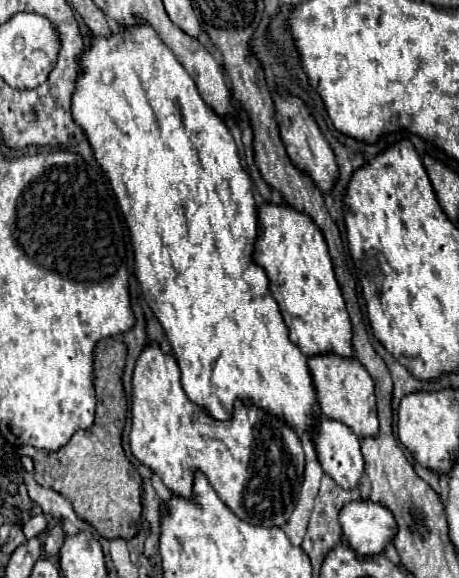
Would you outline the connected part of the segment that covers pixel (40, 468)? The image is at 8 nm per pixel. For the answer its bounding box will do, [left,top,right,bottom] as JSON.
[32,335,142,539]

